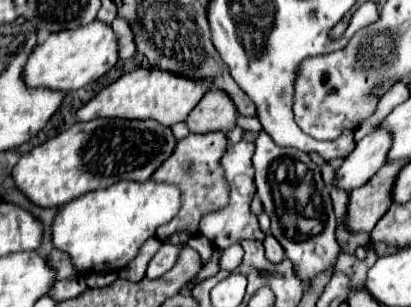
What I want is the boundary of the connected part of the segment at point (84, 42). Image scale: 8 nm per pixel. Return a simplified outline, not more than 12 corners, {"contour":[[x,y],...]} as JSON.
{"contour":[[94,19],[52,33],[26,63],[28,87],[76,91],[118,61]]}

